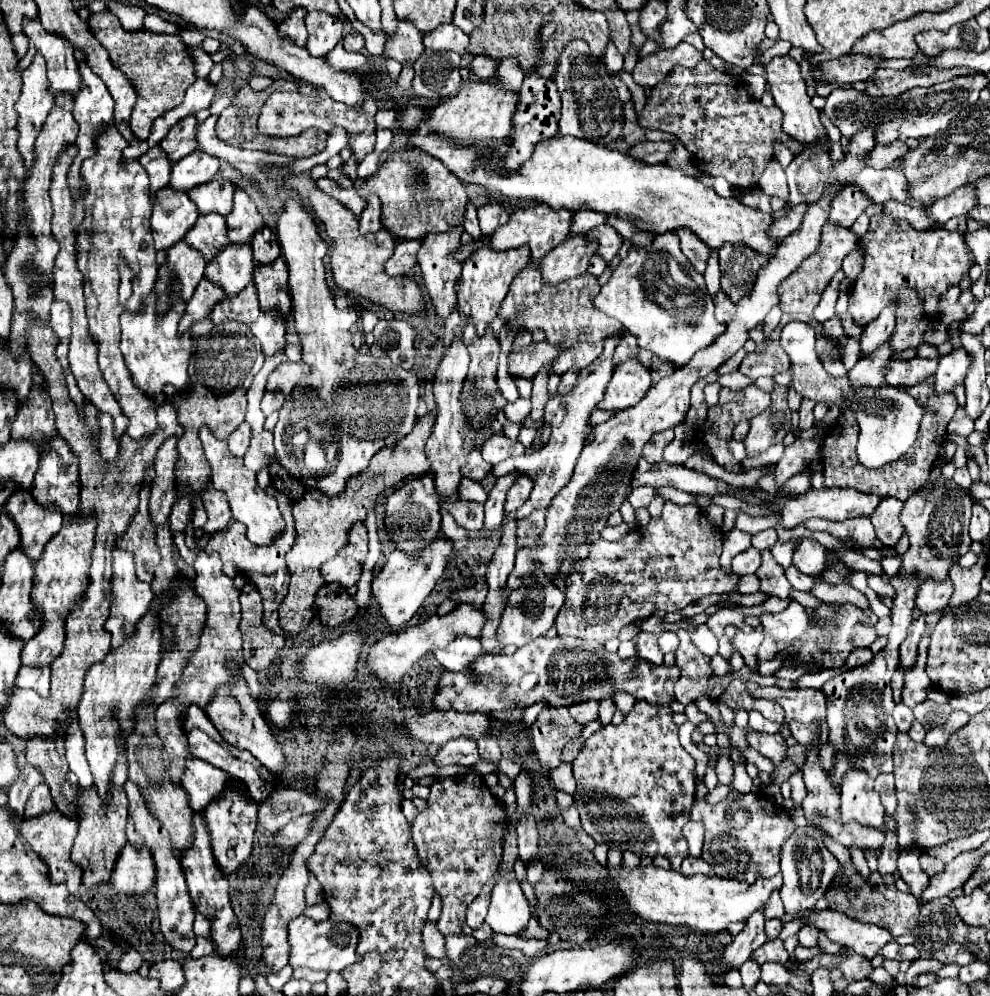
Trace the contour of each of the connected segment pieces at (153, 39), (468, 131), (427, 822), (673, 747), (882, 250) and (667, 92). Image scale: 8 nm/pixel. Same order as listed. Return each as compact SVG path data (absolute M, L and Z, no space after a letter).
M108 10L92 14L88 24L92 24L94 38L108 50L112 66L116 66L120 72L124 72L124 76L130 80L130 84L134 86L134 90L138 94L136 106L132 108L132 116L130 116L130 128L132 128L134 136L136 138L148 136L152 122L160 114L180 106L188 86L196 80L194 62L188 56L186 46L182 44L180 36L152 34L146 30L128 32L120 26L118 18Z
M496 74L476 82L464 82L458 94L442 100L436 108L432 108L432 116L424 126L420 126L420 134L444 134L446 138L452 138L456 146L474 146L484 138L506 138L512 134L512 116L518 102L518 92L502 88L496 80Z
M476 770L436 778L436 782L430 784L428 806L420 810L412 822L412 840L422 864L432 874L434 890L442 896L438 930L444 936L462 934L468 904L480 894L486 880L496 874L502 860L504 822L508 824L506 810L500 808L500 802L492 796Z
M638 700L626 718L614 726L608 724L594 732L580 756L574 760L572 770L576 778L574 806L580 812L582 828L598 842L620 852L634 852L638 856L664 856L672 862L674 870L680 870L682 860L688 856L688 844L682 836L684 824L690 820L694 804L694 758L678 742L678 726L672 722L670 706L652 706Z
M884 214L870 218L866 236L860 238L864 250L864 268L858 274L850 292L848 312L858 326L870 324L884 308L894 308L896 328L890 338L894 354L918 348L924 336L940 316L940 296L960 278L964 278L974 264L962 234L942 228L914 230L906 220L893 220Z
M706 60L694 68L676 66L662 82L652 88L652 94L638 112L638 124L646 130L662 130L678 136L686 150L694 154L702 166L714 164L714 169L700 169L713 177L724 177L733 186L750 188L758 184L760 175L748 164L764 164L772 158L772 144L776 138L788 144L794 154L800 154L800 146L792 146L780 130L780 110L776 106L766 108L760 100L754 100L746 84L732 74L716 70Z

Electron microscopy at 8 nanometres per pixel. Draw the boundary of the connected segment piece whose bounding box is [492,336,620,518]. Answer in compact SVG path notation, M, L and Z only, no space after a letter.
M612 336L604 342L604 352L584 370L580 370L580 376L574 384L574 388L560 396L560 394L554 394L548 398L546 402L546 408L544 408L544 422L548 422L552 426L552 436L550 436L550 442L536 454L522 454L522 456L514 456L514 458L508 458L504 462L498 463L493 467L493 476L499 478L507 473L518 471L524 474L528 474L534 482L534 490L526 502L526 506L522 506L518 512L516 512L516 518L524 518L524 514L530 514L532 510L538 510L538 508L544 508L544 506L550 506L552 498L568 484L568 480L572 478L572 470L574 470L574 464L586 444L586 440L590 438L592 430L588 426L588 418L590 418L590 412L596 408L596 404L604 398L604 392L606 392L606 386L612 378L612 368L614 368L614 362L612 362L612 356L614 356L614 348L618 346L620 342L620 336Z

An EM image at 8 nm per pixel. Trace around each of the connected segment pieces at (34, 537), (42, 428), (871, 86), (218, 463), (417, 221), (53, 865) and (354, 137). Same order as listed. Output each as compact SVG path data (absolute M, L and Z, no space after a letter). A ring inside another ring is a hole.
M16 486L6 502L6 512L20 530L20 548L28 552L32 562L38 562L46 542L58 534L62 526L60 510L56 510L56 506L40 506L28 490Z
M32 386L30 394L20 402L12 424L12 438L26 438L42 448L42 442L46 438L54 438L56 434L58 430L54 424L50 394L44 388Z
M876 70L868 80L866 80L866 94L878 98L898 98L910 88L916 86L934 86L944 80L952 80L954 76L968 76L974 74L974 70L932 70L930 74L920 74L914 70Z
M202 426L200 428L200 440L202 440L202 446L204 446L204 452L206 452L206 458L208 458L208 464L210 464L210 484L214 488L222 488L228 496L228 502L230 502L230 510L232 510L232 518L238 520L238 522L244 522L248 526L248 532L246 536L258 544L258 546L264 546L268 542L272 542L272 538L276 538L282 530L284 530L284 520L280 516L280 510L278 510L278 504L272 496L268 496L262 488L258 488L258 482L256 482L256 472L248 470L244 466L244 460L242 458L236 458L230 454L228 450L228 442L226 440L218 440L214 438L214 434Z
M418 148L394 152L378 166L370 180L356 178L354 188L362 198L368 198L368 192L378 194L382 202L382 224L392 230L396 240L422 238L428 232L444 232L456 222L462 224L468 202L464 184L438 158L432 158ZM418 174L424 174L424 182L418 182Z
M56 806L50 812L44 812L34 818L22 818L22 822L20 822L22 838L32 846L32 850L36 850L36 854L40 854L40 858L46 860L52 882L54 884L64 882L72 894L76 894L78 886L82 884L82 866L76 866L70 860L70 848L72 848L77 832L78 818L62 814Z
M272 92L266 104L262 106L262 116L258 118L258 130L268 136L296 136L306 128L320 128L328 132L332 126L344 126L350 136L352 154L358 162L364 160L366 154L374 150L376 144L376 126L374 126L374 114L376 114L376 102L368 100L364 106L344 106L338 102L332 102L332 98L324 98L318 104L308 104L308 98L294 92Z

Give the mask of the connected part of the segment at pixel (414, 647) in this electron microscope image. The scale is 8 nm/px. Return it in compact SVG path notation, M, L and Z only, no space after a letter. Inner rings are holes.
M460 604L456 606L450 614L446 616L428 616L424 624L420 626L410 626L406 628L404 632L400 634L388 634L384 638L380 638L374 646L368 648L368 664L374 668L374 672L378 674L378 678L382 682L398 682L404 672L408 668L412 668L414 662L422 660L426 654L430 654L436 646L444 646L448 642L452 642L452 636L456 638L456 634L468 634L468 636L480 636L480 630L486 622L486 616L484 616L484 610L476 610L474 604Z

